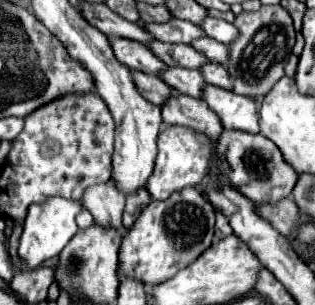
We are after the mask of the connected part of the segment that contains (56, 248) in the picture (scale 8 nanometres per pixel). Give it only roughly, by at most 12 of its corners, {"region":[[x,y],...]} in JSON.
{"region":[[81,202],[33,204],[17,254],[27,268],[57,256],[79,232]]}

